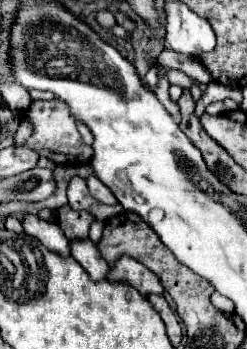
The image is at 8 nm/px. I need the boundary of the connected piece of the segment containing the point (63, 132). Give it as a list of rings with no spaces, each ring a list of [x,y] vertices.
[[[54,98],[50,102],[32,102],[30,108],[26,110],[26,118],[30,118],[32,126],[34,126],[34,134],[30,136],[30,140],[26,142],[28,148],[36,150],[40,156],[46,156],[50,160],[54,160],[56,164],[68,166],[68,164],[86,164],[92,158],[92,146],[86,146],[82,142],[82,136],[76,128],[76,118],[70,114],[66,102]]]

